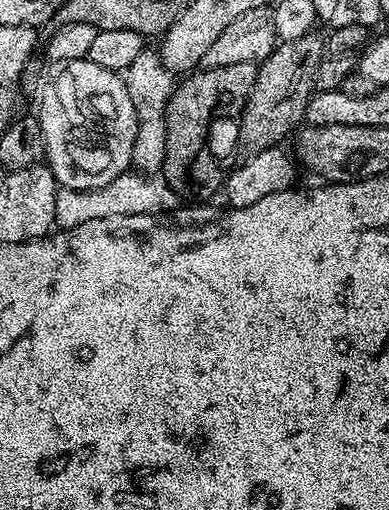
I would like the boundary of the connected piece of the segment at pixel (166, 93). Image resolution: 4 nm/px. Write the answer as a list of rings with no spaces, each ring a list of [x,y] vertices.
[[[147,49],[139,53],[139,57],[131,61],[131,65],[127,65],[123,78],[137,118],[137,136],[133,142],[132,166],[138,167],[136,168],[138,172],[156,172],[165,156],[165,113],[175,86],[174,72],[161,62],[160,54],[156,50]]]

